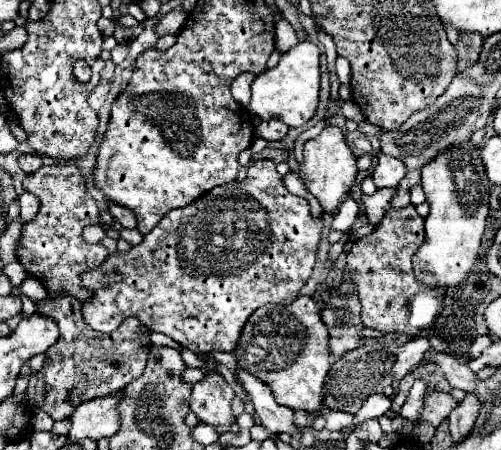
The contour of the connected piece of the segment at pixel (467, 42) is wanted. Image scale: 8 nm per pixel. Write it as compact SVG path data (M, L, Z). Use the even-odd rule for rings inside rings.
M460 33L460 41L454 45L458 51L458 73L478 61L484 37L480 33Z

